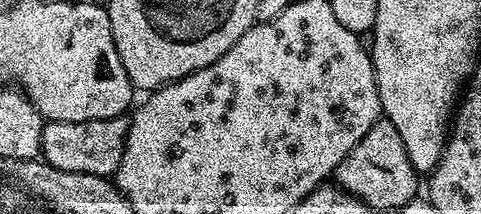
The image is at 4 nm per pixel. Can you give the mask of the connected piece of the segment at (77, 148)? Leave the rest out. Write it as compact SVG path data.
M124 116L85 122L45 121L40 153L45 162L62 172L86 172L108 178L115 175L118 164L122 160L128 135L128 123L129 119Z

